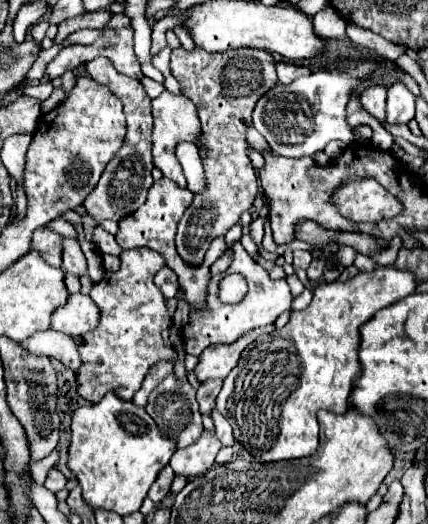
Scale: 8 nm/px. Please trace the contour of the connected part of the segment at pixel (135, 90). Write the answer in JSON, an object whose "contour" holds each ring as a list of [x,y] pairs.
{"contour":[[[99,56],[97,60],[91,60],[87,66],[87,74],[97,80],[99,84],[107,86],[121,102],[123,102],[123,112],[127,118],[127,136],[125,144],[121,146],[121,152],[107,164],[97,188],[85,198],[83,206],[87,212],[97,220],[103,222],[105,218],[109,220],[121,220],[123,216],[129,216],[135,212],[145,202],[147,190],[153,184],[151,170],[153,170],[153,158],[151,158],[151,132],[153,132],[153,114],[151,114],[151,98],[147,96],[143,84],[139,80],[133,80],[113,68],[109,60]]]}

